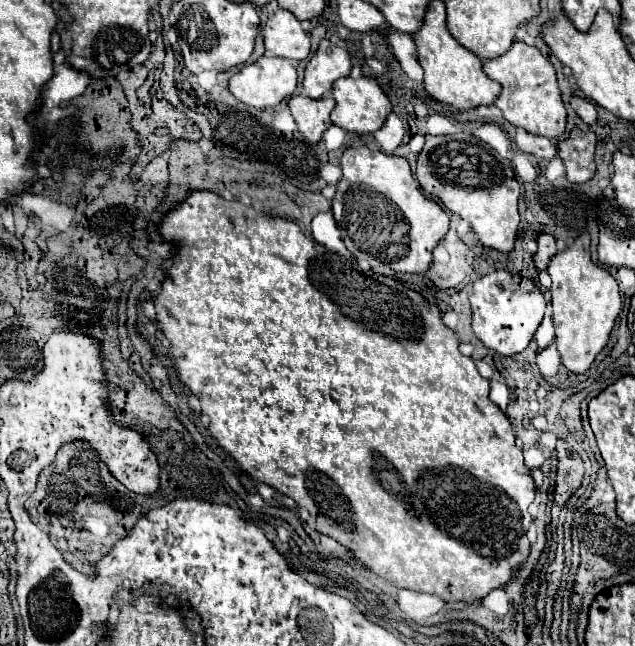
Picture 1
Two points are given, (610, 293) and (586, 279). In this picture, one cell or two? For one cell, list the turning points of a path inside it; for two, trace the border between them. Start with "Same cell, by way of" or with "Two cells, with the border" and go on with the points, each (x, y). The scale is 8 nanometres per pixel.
Same cell, by way of (597, 302)

